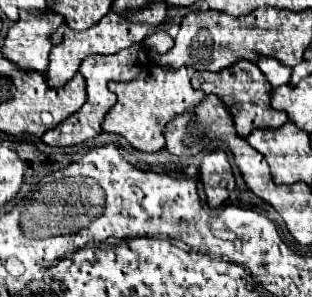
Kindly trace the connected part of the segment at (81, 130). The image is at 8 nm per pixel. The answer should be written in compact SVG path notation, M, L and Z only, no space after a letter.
M143 44L131 46L127 50L121 50L113 56L93 56L93 58L85 58L85 62L81 62L79 66L79 74L85 78L87 84L87 102L81 106L81 110L77 114L73 114L73 118L67 118L65 122L61 122L61 126L47 130L41 140L47 146L75 146L81 144L97 134L101 134L101 118L105 118L105 114L113 108L117 96L109 92L107 82L109 80L133 80L139 72L143 72L147 68L149 60L147 60L147 50Z

